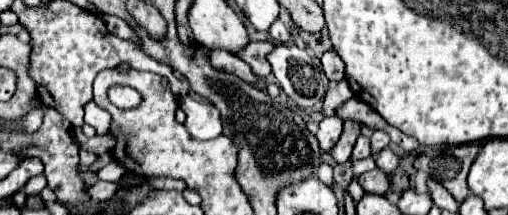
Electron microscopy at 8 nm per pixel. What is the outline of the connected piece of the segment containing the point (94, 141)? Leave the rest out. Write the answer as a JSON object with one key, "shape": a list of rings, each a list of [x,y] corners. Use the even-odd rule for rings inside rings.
{"shape":[[[76,127],[76,133],[72,135],[74,137],[74,141],[78,143],[78,147],[80,149],[86,149],[86,151],[90,151],[90,153],[96,153],[96,155],[102,155],[102,153],[108,153],[110,149],[112,149],[112,137],[92,137],[92,139],[88,139],[84,133],[82,133],[82,129],[80,127]]]}

